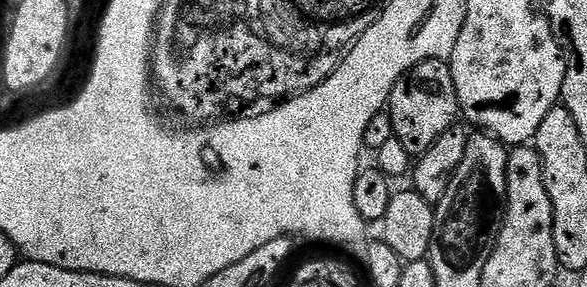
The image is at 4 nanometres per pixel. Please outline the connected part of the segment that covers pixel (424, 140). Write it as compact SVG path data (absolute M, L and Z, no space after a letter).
M426 61L417 63L393 87L389 102L389 112L393 119L395 137L405 146L405 151L418 155L429 151L445 131L456 124L460 116L457 87L453 87L451 66L446 61Z

